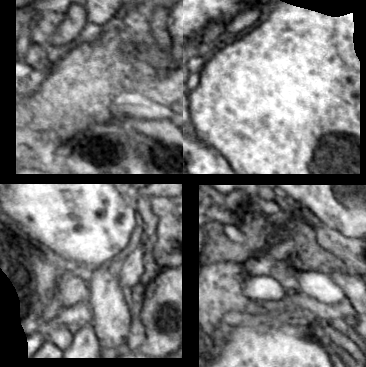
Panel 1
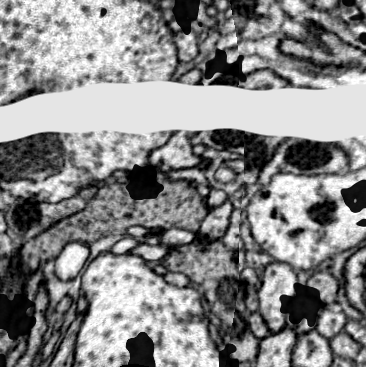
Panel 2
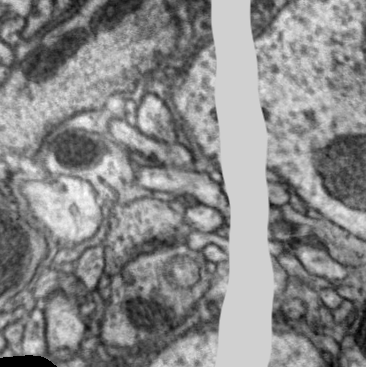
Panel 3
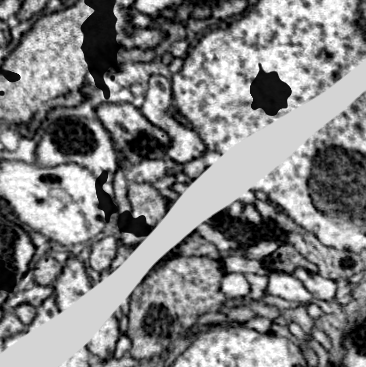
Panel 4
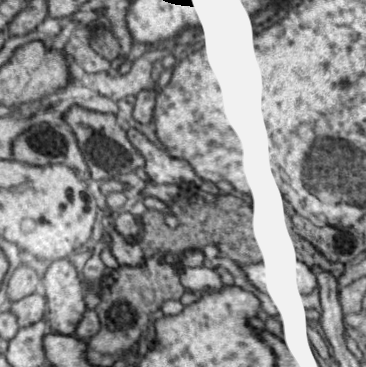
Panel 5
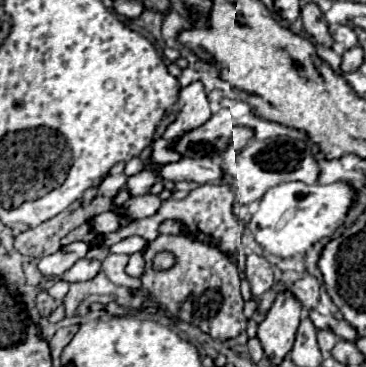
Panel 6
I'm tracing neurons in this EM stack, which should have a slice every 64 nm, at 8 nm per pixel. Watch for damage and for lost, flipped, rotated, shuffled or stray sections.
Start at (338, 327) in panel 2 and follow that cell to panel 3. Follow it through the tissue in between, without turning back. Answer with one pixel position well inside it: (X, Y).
(15, 332)

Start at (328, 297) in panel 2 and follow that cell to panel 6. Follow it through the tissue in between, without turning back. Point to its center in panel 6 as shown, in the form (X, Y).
(306, 290)

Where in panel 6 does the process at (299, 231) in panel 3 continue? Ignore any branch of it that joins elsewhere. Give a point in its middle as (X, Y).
(105, 223)

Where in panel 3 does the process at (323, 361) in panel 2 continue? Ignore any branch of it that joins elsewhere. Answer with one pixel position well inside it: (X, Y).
(35, 332)

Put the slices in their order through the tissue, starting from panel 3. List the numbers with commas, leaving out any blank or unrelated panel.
3, 6, 4, 1, 5, 2

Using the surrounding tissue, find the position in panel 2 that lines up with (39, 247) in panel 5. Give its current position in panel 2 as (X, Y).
(306, 254)

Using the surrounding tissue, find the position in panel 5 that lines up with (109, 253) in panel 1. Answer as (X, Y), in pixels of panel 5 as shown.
(70, 247)

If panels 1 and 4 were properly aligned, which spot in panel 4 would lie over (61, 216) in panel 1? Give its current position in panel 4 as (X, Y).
(39, 200)

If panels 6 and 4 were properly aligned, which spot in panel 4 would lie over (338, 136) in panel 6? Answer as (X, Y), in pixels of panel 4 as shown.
(22, 120)

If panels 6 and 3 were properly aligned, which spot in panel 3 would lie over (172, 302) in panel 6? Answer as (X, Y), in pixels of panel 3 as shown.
(171, 311)

